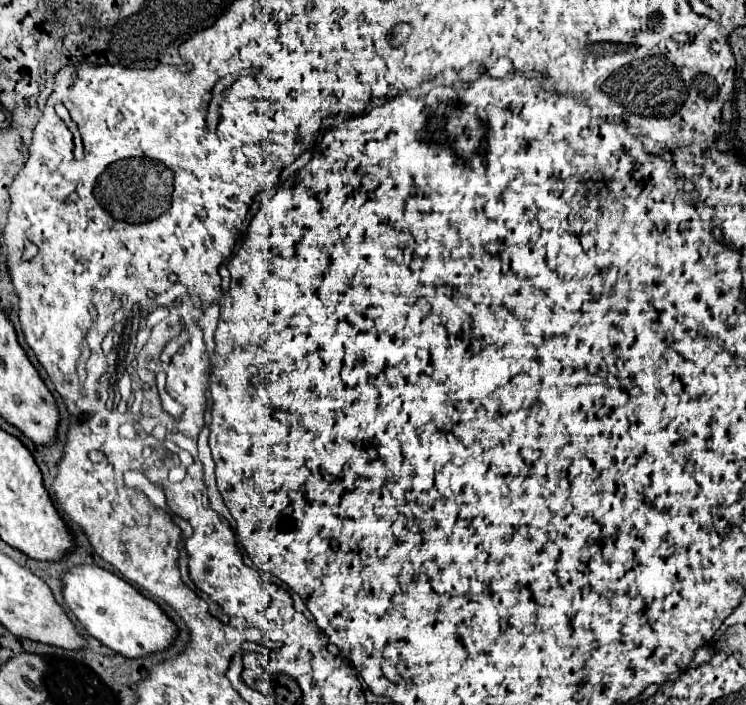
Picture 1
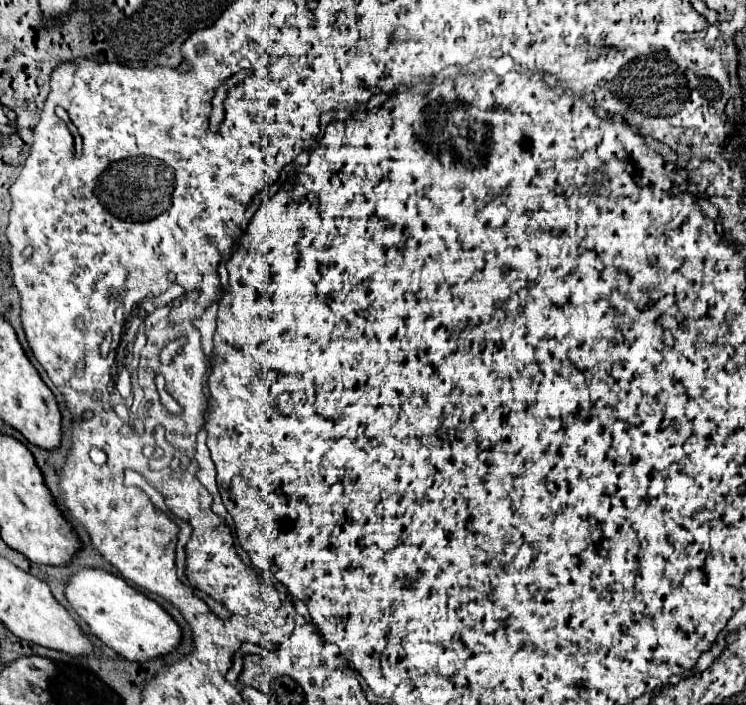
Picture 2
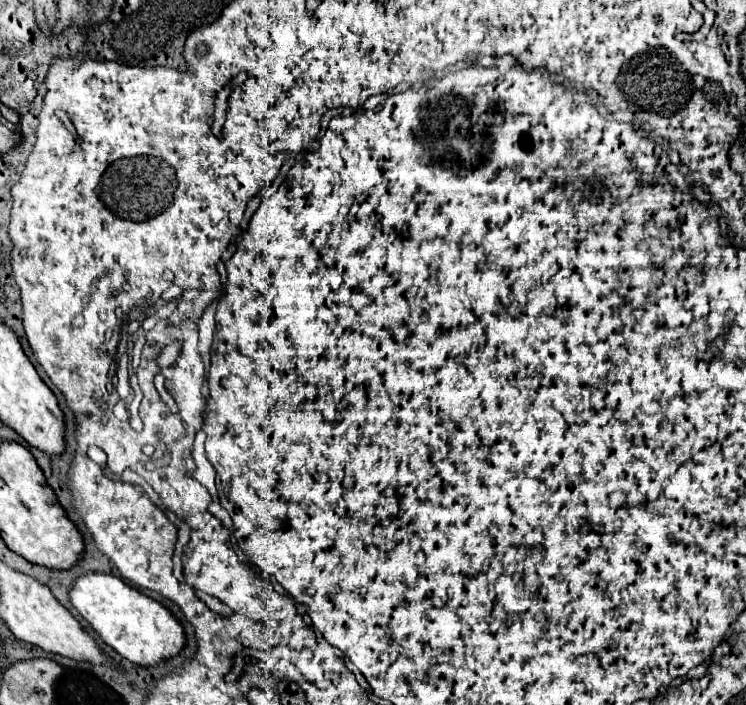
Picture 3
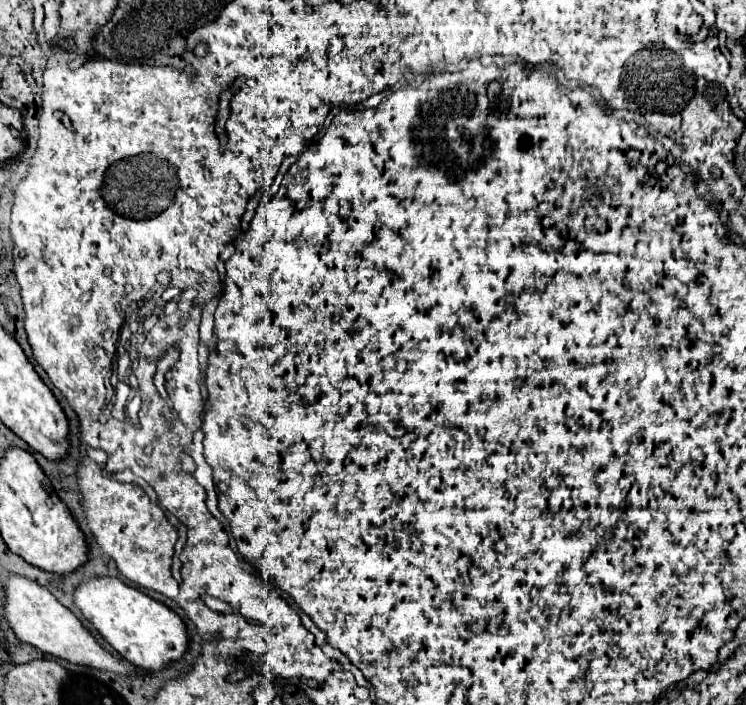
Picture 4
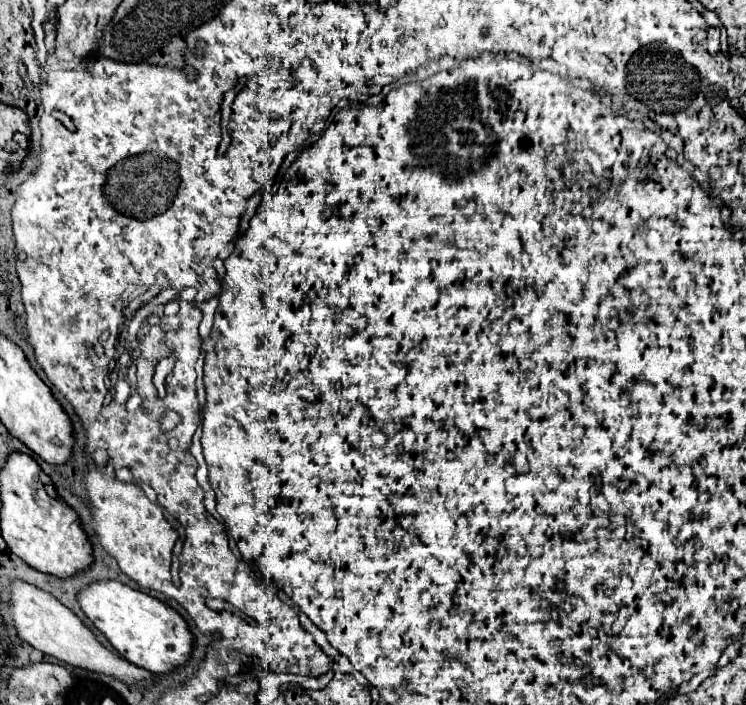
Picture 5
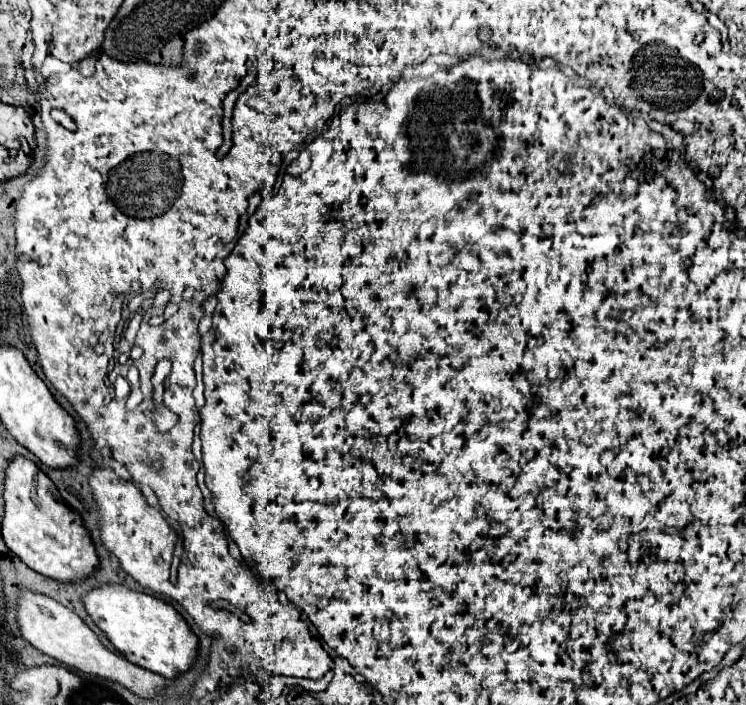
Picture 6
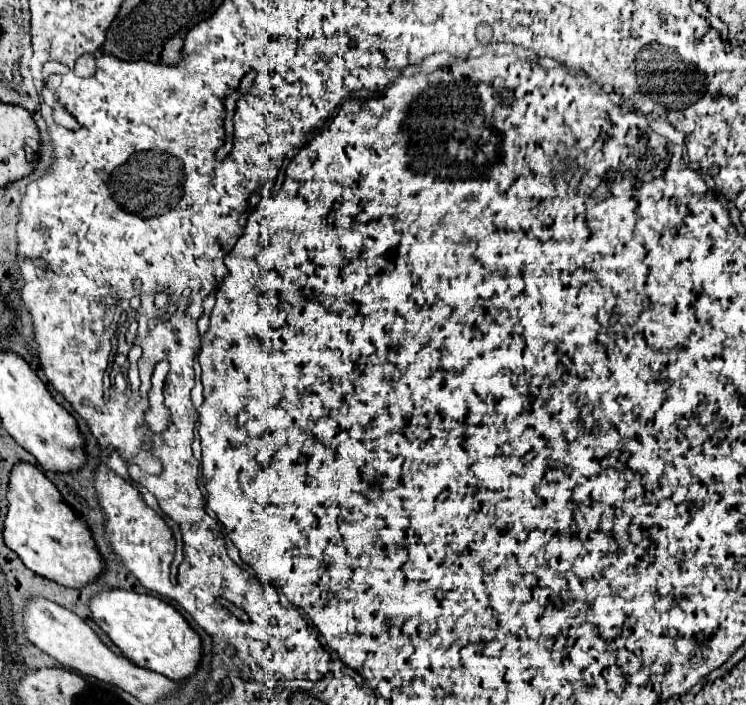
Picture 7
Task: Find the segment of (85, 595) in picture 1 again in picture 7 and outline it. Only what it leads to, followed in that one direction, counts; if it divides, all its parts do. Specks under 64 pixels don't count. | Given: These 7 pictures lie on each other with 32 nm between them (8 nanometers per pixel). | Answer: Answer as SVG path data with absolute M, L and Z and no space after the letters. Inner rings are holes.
M106 588L88 600L92 620L110 636L124 656L170 680L188 678L200 660L200 636L188 626L184 616L168 602L124 588Z

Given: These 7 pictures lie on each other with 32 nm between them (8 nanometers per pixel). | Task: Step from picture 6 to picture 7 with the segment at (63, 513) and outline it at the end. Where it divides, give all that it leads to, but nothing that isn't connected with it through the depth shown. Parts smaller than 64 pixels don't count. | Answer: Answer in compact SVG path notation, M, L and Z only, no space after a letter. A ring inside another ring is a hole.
M16 462L8 480L8 514L4 520L4 542L36 574L70 588L82 588L94 580L104 562L94 546L92 534L82 518L66 506L58 488L30 462Z

